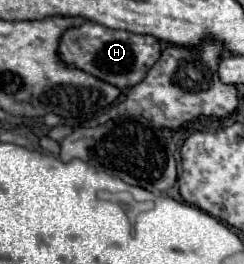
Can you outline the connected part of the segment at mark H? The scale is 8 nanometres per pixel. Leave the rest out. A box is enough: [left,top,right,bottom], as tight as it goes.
[60,22,162,90]

